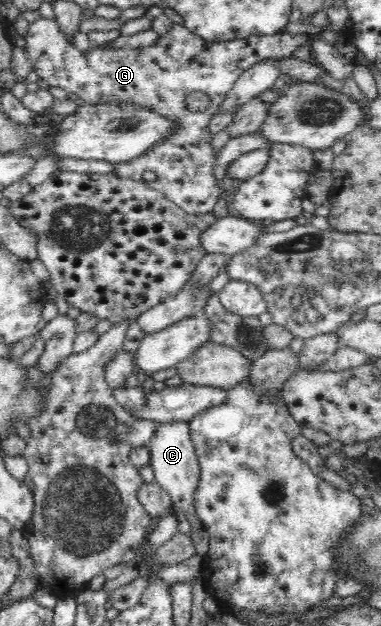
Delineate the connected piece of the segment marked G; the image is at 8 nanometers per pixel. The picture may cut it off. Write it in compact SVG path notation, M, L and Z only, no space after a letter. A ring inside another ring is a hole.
M41 18L28 27L25 50L37 76L43 78L48 86L73 92L89 105L98 106L113 104L113 102L129 102L129 105L145 107L145 109L174 122L172 135L169 135L160 143L155 143L141 156L113 164L114 172L121 178L131 178L137 182L145 183L149 188L166 193L166 196L175 204L181 206L185 212L196 216L203 214L203 212L212 212L217 200L223 194L223 188L214 175L214 162L220 150L214 151L211 147L214 134L209 132L209 121L215 114L219 113L219 108L221 108L226 94L246 70L254 67L261 60L265 60L265 58L287 59L310 41L311 35L289 34L282 31L277 32L277 34L269 34L269 36L249 36L249 38L227 42L206 42L203 38L192 34L183 23L175 23L171 26L170 32L167 32L165 37L161 37L155 46L144 48L104 48L104 46L99 46L91 47L90 51L84 54L79 52L71 41L61 33L59 25L54 19ZM191 92L204 92L209 96L211 104L205 112L191 112L186 108L187 94L191 94ZM145 170L155 172L157 180L146 181L143 179Z

